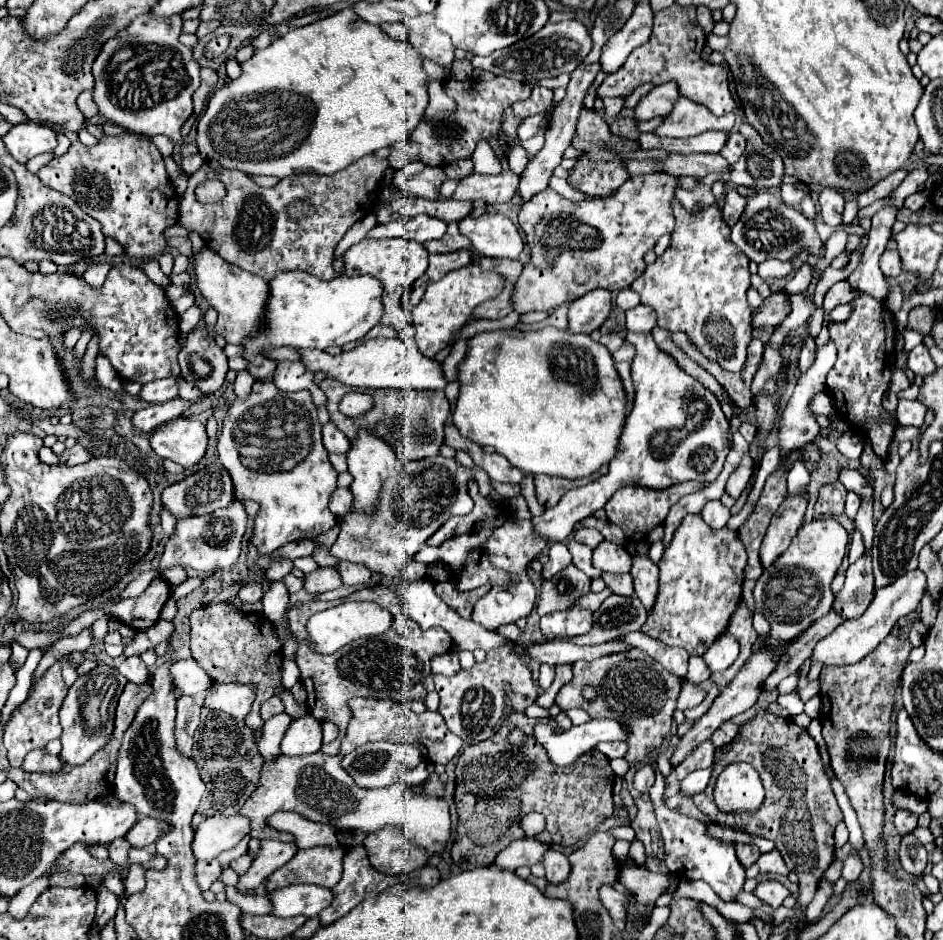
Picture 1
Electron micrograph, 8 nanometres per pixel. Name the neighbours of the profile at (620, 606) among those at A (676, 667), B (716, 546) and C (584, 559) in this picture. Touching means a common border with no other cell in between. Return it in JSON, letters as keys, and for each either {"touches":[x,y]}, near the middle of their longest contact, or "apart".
{"A":{"touches":[631,631]},"B":{"touches":[645,621]},"C":"apart"}

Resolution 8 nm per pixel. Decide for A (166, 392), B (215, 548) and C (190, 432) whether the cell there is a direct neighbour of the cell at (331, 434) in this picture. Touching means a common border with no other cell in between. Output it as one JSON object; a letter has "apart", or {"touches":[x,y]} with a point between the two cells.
{"A":"apart","B":"apart","C":"apart"}

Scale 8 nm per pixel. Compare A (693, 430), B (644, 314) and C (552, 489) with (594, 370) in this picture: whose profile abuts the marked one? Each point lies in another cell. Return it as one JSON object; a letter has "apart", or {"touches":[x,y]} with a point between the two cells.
{"A":{"touches":[617,441]},"B":"apart","C":{"touches":[567,477]}}

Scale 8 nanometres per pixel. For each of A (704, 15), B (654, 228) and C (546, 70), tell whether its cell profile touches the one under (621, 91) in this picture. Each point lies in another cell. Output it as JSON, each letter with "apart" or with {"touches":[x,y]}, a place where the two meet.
{"A":{"touches":[698,21]},"B":"apart","C":"apart"}

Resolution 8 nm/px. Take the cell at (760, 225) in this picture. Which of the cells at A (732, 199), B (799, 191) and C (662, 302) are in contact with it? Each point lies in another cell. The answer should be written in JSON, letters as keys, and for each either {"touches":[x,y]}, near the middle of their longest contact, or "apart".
{"A":{"touches":[742,212]},"B":{"touches":[788,203]},"C":{"touches":[736,245]}}

